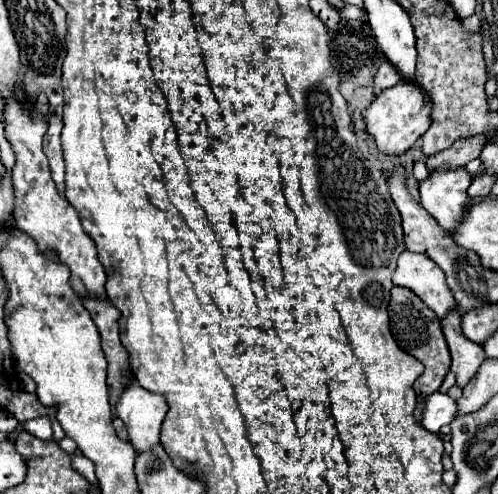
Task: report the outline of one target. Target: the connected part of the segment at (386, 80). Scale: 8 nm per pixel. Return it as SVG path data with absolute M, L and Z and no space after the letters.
M384 61L384 63L378 67L376 75L374 75L374 89L376 89L376 91L382 91L382 89L386 89L386 87L390 87L390 85L396 85L400 79L402 79L402 77L398 75L398 71L396 71L390 63Z

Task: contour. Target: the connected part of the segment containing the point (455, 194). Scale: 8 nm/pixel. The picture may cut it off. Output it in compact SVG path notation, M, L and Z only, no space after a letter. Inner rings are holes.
M440 167L428 173L424 181L418 183L420 205L438 221L446 231L454 231L466 211L468 187L472 175L466 167Z

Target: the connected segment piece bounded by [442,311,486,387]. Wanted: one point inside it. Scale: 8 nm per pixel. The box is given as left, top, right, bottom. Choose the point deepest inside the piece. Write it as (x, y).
(466, 356)

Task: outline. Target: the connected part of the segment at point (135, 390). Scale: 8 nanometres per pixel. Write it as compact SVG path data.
M134 375L116 403L116 415L126 423L130 443L136 451L150 451L160 443L160 425L166 411L166 399L140 387Z

